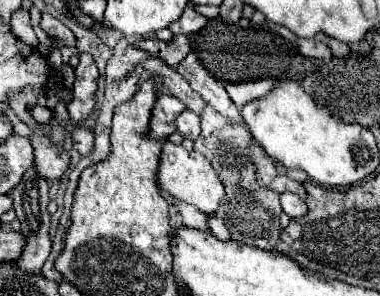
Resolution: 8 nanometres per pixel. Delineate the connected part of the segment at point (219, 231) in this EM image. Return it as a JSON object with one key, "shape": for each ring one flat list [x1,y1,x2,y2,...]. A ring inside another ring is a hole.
{"shape":[[209,217,209,227,211,227,211,233,213,233,217,239,221,239,221,241,229,241,229,239,231,239,231,235,229,235,229,231,227,231,227,227,223,225,221,219]]}

